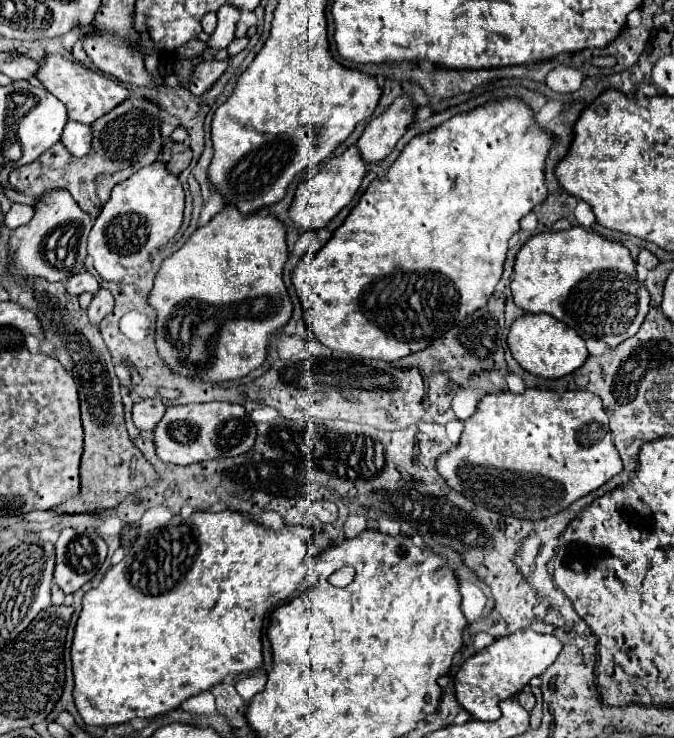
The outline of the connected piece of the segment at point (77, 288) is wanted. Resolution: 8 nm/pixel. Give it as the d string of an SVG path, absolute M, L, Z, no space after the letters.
M80 272L80 274L76 274L76 276L72 276L66 284L64 284L64 288L68 290L68 294L72 294L72 296L80 296L80 294L84 294L84 292L96 292L98 290L98 282L96 282L96 278L90 274L90 272Z

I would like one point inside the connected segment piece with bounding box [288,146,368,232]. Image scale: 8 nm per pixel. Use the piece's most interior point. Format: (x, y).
(316, 202)

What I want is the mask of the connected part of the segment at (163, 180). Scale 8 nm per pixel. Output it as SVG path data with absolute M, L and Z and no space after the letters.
M154 162L116 184L88 236L88 256L94 260L96 272L108 282L122 282L136 276L150 252L174 238L182 224L182 210L182 184L160 162Z

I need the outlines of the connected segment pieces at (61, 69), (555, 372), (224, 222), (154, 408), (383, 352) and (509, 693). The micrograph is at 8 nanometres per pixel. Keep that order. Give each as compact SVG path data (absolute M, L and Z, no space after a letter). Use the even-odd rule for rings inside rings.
M50 54L46 56L46 62L38 70L38 80L46 86L48 92L52 92L68 110L68 120L76 120L82 124L92 124L96 118L104 116L108 110L118 106L128 98L128 90L122 88L118 82L102 76L100 72L92 72L82 68L80 64L60 56L60 54Z
M524 314L514 320L508 332L508 348L512 358L528 372L542 378L562 378L574 370L578 370L588 358L588 350L584 340L564 322L548 316L548 314Z
M230 206L198 228L180 250L162 262L148 296L148 304L156 310L156 350L164 364L180 376L204 382L236 380L258 368L268 356L270 338L292 316L292 302L282 282L286 254L286 228L274 216L242 216ZM182 358L202 358L202 362L200 366L190 366Z
M144 398L144 400L138 400L134 404L132 418L134 418L134 424L136 424L138 430L152 432L154 426L164 416L164 412L166 412L166 406L162 404L162 400L158 400L158 398Z
M512 98L490 102L470 112L456 114L444 124L440 124L438 128L414 136L404 146L404 150L400 152L396 162L390 166L386 176L370 182L370 186L360 196L358 204L352 208L348 218L334 230L332 238L318 250L318 254L314 254L310 260L300 260L298 266L294 268L292 284L304 308L304 320L312 328L314 336L330 350L340 350L340 352L362 356L362 358L392 362L408 354L414 354L418 350L424 350L426 346L430 346L430 342L446 334L454 324L462 322L474 310L486 306L488 298L492 296L502 276L502 266L508 252L508 240L518 232L520 218L528 214L534 206L542 204L548 194L544 184L544 160L550 152L550 146L552 146L552 138L548 132L536 126L534 112L522 100L512 100Z
M530 628L516 630L514 634L496 638L490 646L470 656L458 670L454 688L456 698L464 710L468 710L476 720L498 720L498 702L514 698L532 678L540 676L560 654L562 642L550 634L538 634Z

